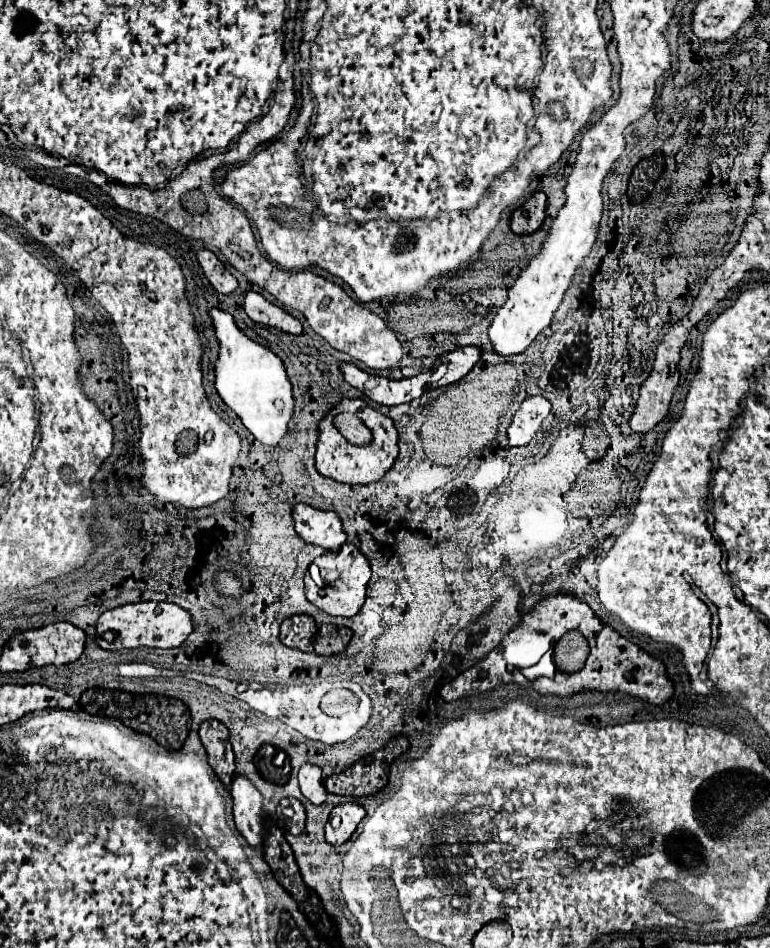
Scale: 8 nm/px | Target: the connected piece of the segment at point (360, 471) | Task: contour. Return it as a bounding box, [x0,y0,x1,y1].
[316,398,398,484]

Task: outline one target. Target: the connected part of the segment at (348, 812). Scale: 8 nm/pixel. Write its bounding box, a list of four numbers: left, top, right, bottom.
[326,804,366,846]

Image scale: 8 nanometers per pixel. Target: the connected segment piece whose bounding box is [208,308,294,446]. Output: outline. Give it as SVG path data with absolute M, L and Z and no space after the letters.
M218 308L208 310L212 318L212 328L220 344L218 360L214 366L214 386L224 404L242 420L250 434L266 446L276 446L288 432L288 422L292 418L292 384L286 376L282 360L270 352L266 346L256 344L244 336L234 318Z

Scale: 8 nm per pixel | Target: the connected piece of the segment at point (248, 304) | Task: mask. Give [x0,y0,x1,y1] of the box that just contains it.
[244,292,302,334]

